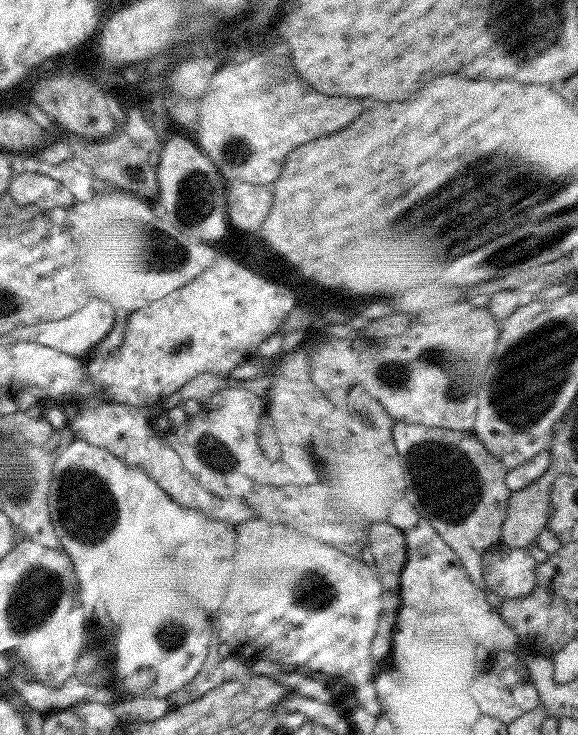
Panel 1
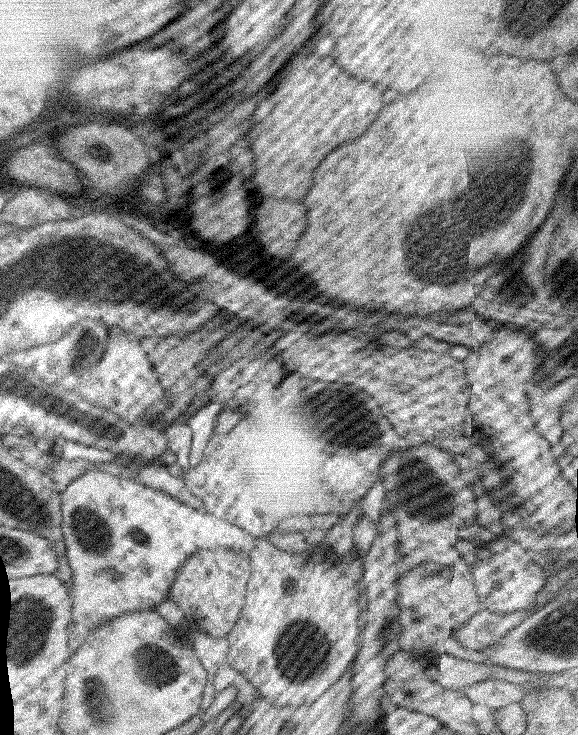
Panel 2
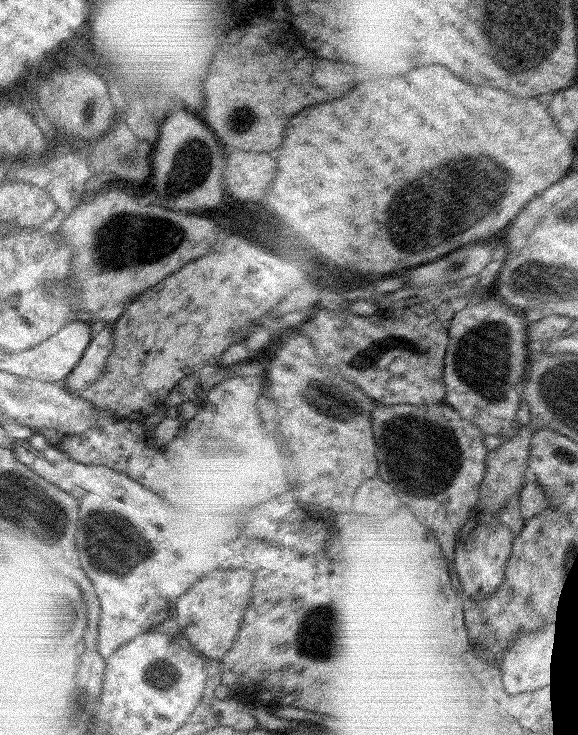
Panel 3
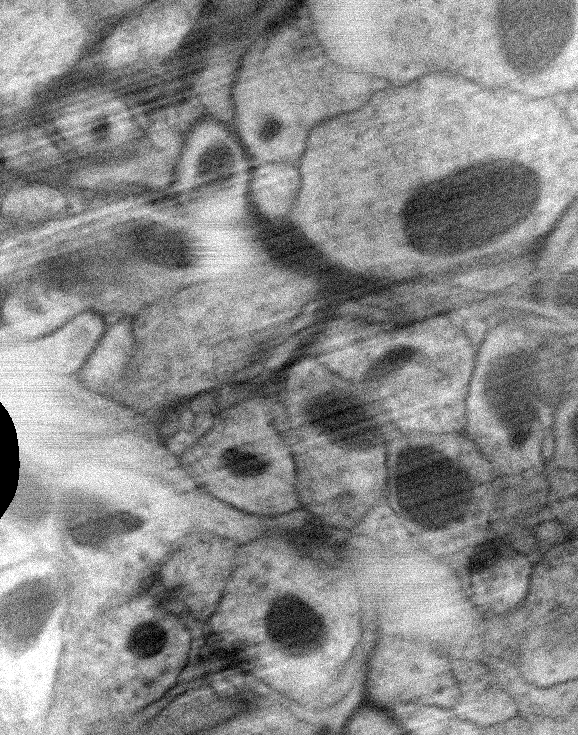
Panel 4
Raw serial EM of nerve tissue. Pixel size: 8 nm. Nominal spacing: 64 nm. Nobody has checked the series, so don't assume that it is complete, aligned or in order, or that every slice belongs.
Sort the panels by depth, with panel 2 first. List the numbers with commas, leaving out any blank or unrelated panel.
2, 4, 3, 1

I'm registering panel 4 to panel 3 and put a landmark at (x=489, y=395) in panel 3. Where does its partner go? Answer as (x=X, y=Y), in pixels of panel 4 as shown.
(x=515, y=430)

